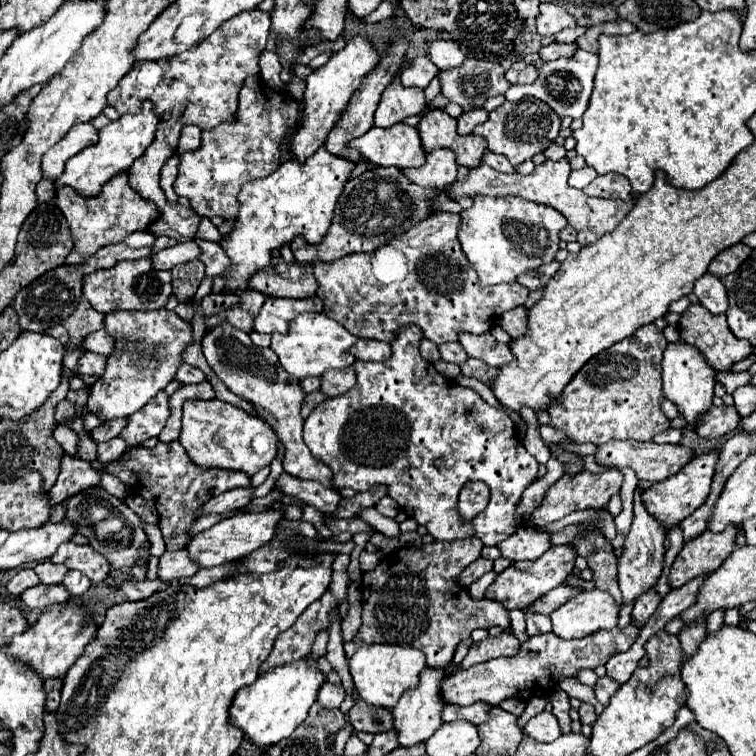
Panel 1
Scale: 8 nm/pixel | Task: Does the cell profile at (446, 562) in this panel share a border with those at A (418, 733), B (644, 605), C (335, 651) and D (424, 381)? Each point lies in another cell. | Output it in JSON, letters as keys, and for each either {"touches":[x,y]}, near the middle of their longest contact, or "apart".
{"A":{"touches":[437,669]},"B":"apart","C":{"touches":[344,651]},"D":{"touches":[462,539]}}

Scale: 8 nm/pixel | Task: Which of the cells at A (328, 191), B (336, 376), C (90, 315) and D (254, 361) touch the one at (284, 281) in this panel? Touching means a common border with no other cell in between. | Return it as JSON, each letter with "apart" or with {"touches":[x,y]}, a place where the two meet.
{"A":{"touches":[262,269]},"B":"apart","C":"apart","D":"apart"}

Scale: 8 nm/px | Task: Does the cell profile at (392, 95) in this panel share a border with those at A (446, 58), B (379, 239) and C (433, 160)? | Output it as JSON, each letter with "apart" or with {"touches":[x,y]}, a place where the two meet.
{"A":"apart","B":"apart","C":"apart"}

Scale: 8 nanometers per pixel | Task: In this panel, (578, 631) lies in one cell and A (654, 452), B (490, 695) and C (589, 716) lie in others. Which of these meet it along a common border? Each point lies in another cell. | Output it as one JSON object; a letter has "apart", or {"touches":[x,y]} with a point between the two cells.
{"A":"apart","B":{"touches":[581,637]},"C":"apart"}

